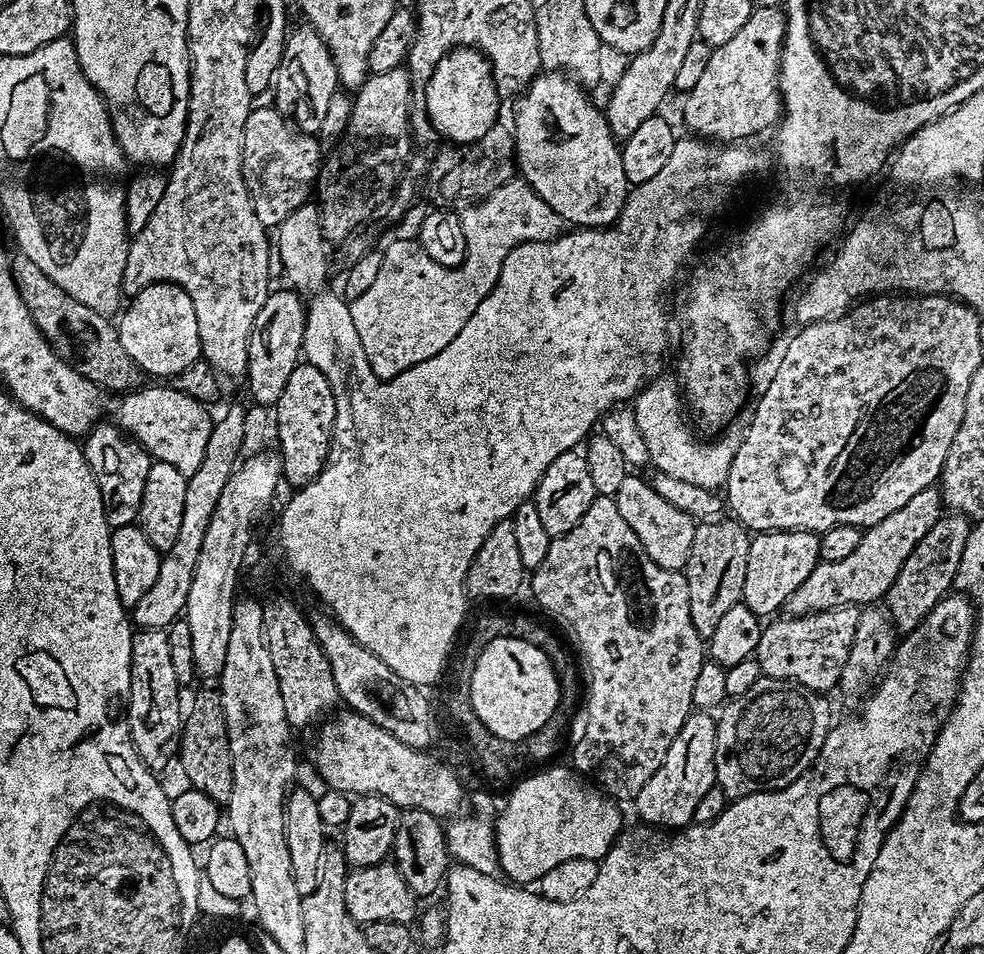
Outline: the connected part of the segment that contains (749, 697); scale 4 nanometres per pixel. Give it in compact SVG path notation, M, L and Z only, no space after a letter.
M761 675L746 693L731 697L719 709L716 720L716 787L733 801L759 792L776 792L805 775L815 765L833 723L824 700L827 699L821 693L798 682L765 675Z

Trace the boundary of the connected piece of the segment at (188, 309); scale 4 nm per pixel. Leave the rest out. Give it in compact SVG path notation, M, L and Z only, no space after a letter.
M151 284L139 292L137 296L131 297L128 309L123 309L118 320L118 331L122 350L130 354L130 358L141 370L141 373L152 376L168 376L175 378L179 372L186 370L191 364L201 359L200 335L198 334L198 318L194 314L194 302L190 302L190 294L182 290L177 284Z

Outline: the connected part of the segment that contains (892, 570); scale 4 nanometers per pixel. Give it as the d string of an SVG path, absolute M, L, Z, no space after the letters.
M933 486L918 490L906 506L894 510L894 514L886 514L882 522L872 528L863 529L860 541L854 554L842 558L842 562L821 562L790 594L786 605L789 617L808 616L811 612L825 612L831 608L847 608L849 606L872 606L883 601L888 595L894 578L898 578L898 570L902 570L902 562L910 558L910 550L934 526L934 522L942 515L942 501L939 487Z

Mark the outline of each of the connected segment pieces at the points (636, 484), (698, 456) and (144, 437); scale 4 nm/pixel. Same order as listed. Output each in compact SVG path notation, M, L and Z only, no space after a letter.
M630 474L622 478L622 486L618 486L614 497L618 514L626 518L626 526L630 526L634 534L638 534L638 542L642 542L646 554L650 554L650 558L658 562L658 566L683 569L690 558L690 546L694 542L696 524L692 517L662 498L649 481L640 476L643 475Z
M656 378L640 389L634 397L634 407L638 418L638 430L646 441L646 450L651 467L665 472L671 478L690 482L695 486L720 490L728 483L728 471L732 465L733 445L720 444L717 448L703 448L692 441L684 416L680 413L680 394L668 380Z
M175 386L146 388L129 391L121 399L125 400L120 404L119 427L142 445L153 461L170 462L170 466L178 466L184 476L192 476L194 470L202 466L206 442L212 433L213 417L208 417L204 409L207 407L201 401L179 392Z

